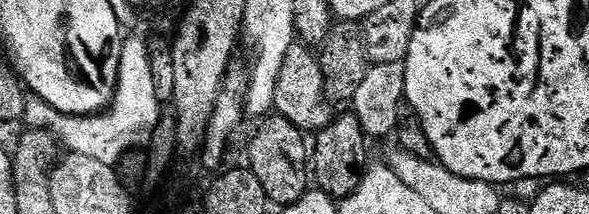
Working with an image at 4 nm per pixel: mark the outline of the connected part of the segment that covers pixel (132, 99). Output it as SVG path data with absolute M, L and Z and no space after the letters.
M139 35L128 36L123 42L123 54L119 64L119 86L109 108L104 109L101 113L92 113L90 117L74 117L49 107L49 103L45 103L39 97L31 95L27 98L25 111L23 112L23 121L26 128L44 129L46 133L52 133L55 136L56 142L59 142L68 154L76 153L89 159L97 159L97 163L105 163L112 167L118 166L119 160L126 153L146 146L150 142L153 131L159 122L161 106L157 99L157 91L153 87L153 71L149 68L151 50L146 40L142 41L141 38L135 36Z

